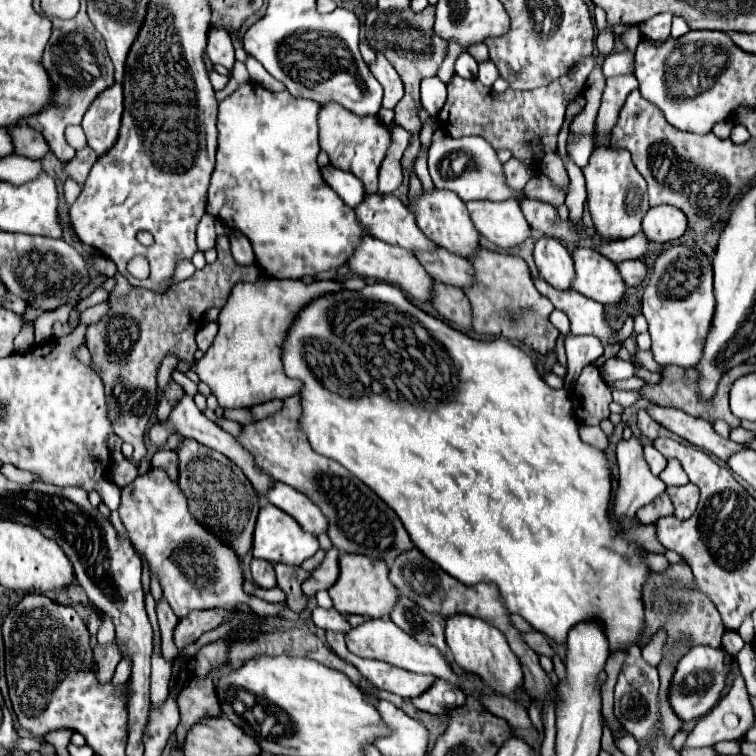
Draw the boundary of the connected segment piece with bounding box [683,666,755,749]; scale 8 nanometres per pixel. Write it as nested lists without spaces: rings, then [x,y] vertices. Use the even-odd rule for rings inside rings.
[[[735,666],[733,668],[733,684],[727,692],[727,696],[723,696],[719,700],[719,704],[703,718],[697,720],[693,732],[687,736],[683,749],[685,748],[701,748],[701,746],[715,746],[717,742],[723,742],[723,740],[739,740],[747,734],[747,730],[755,724],[755,712],[753,712],[753,706],[749,702],[749,694],[747,694],[747,688],[745,688],[745,682],[743,682],[743,676],[739,672],[739,668]]]

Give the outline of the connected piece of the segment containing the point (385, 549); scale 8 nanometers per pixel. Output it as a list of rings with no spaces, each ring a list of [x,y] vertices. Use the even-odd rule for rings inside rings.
[[[297,394],[285,400],[281,412],[255,424],[247,424],[237,440],[257,454],[255,462],[263,470],[267,470],[275,480],[303,492],[323,510],[323,514],[329,518],[329,538],[339,552],[363,554],[373,560],[385,560],[387,564],[391,564],[391,560],[395,560],[399,552],[411,550],[413,542],[407,530],[403,528],[399,516],[359,478],[355,478],[353,474],[349,478],[347,468],[343,468],[331,458],[317,454],[299,428],[299,416],[301,396]],[[251,434],[255,434],[261,444],[253,444],[249,438]]]

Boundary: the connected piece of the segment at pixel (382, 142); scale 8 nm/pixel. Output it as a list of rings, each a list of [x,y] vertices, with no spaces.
[[[325,104],[319,110],[319,144],[321,150],[329,154],[329,162],[333,168],[355,174],[365,184],[367,194],[377,192],[379,168],[391,144],[391,132],[379,120],[379,116],[355,116],[341,104]]]

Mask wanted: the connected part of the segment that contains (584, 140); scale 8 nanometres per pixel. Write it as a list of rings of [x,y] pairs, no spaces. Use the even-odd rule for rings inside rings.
[[[569,132],[569,138],[567,138],[567,154],[569,158],[579,166],[587,166],[589,162],[589,156],[593,154],[595,150],[595,134],[583,134],[579,138],[573,136],[573,132]]]

